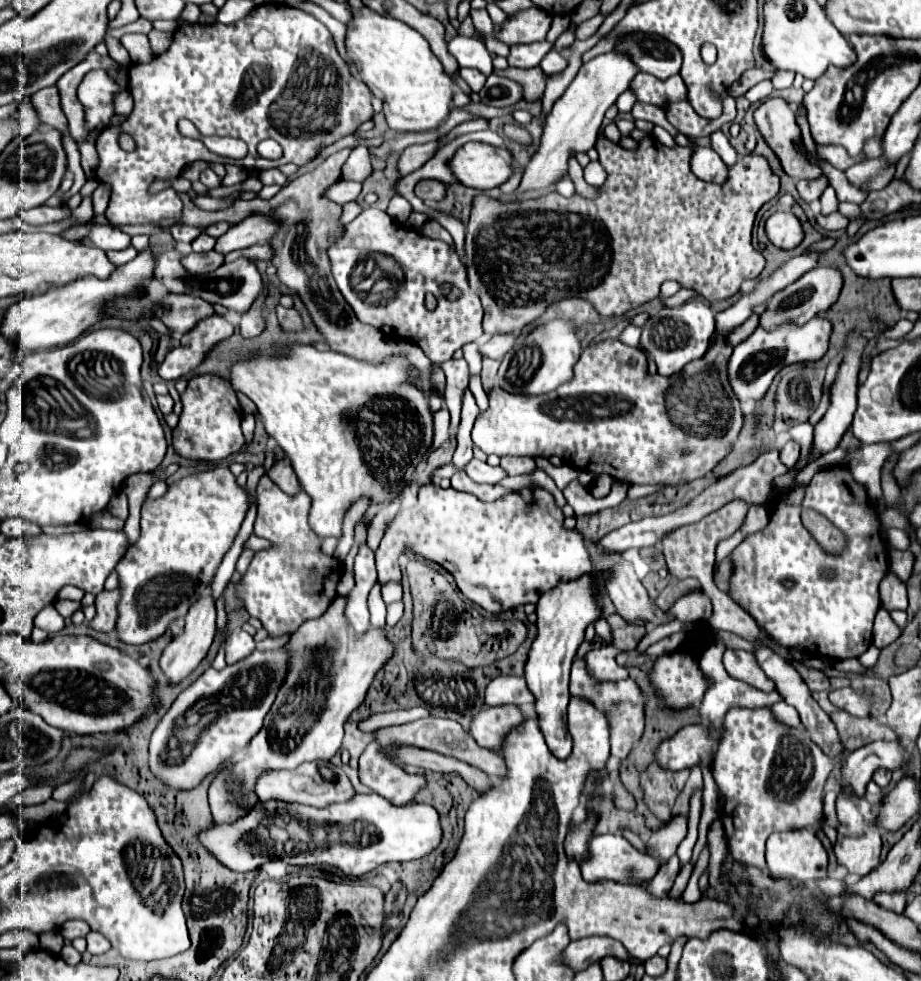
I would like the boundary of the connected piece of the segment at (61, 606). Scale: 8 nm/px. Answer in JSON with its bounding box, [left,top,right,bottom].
[55,600,81,618]

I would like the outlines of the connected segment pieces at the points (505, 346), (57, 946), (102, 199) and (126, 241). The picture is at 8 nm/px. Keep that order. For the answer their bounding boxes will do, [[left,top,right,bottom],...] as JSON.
[[480,335,514,359],[39,931,64,955],[92,185,110,215],[88,225,130,251]]

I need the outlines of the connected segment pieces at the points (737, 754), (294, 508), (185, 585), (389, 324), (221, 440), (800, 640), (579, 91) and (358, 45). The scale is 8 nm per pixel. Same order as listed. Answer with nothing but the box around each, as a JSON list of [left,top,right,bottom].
[[712,707,834,874],[240,475,340,635],[116,465,248,645],[328,207,480,361],[172,375,244,461],[732,465,888,661],[516,51,638,193],[346,7,454,131]]

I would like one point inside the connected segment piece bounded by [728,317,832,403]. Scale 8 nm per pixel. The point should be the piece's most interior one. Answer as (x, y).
(754, 363)

